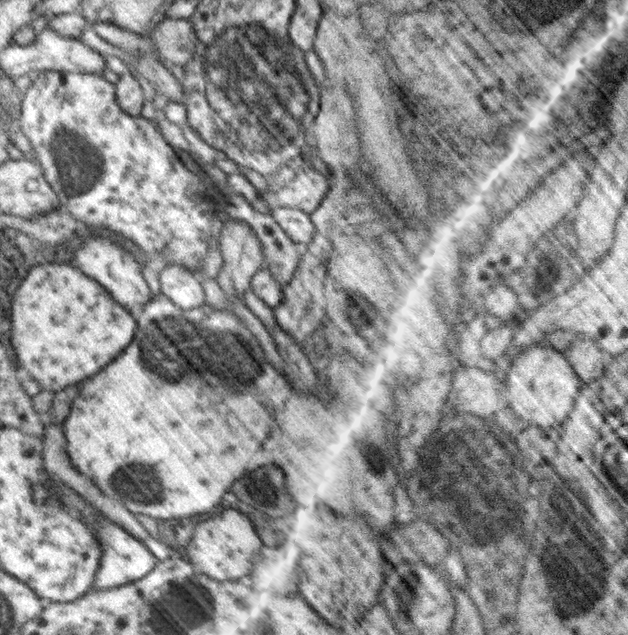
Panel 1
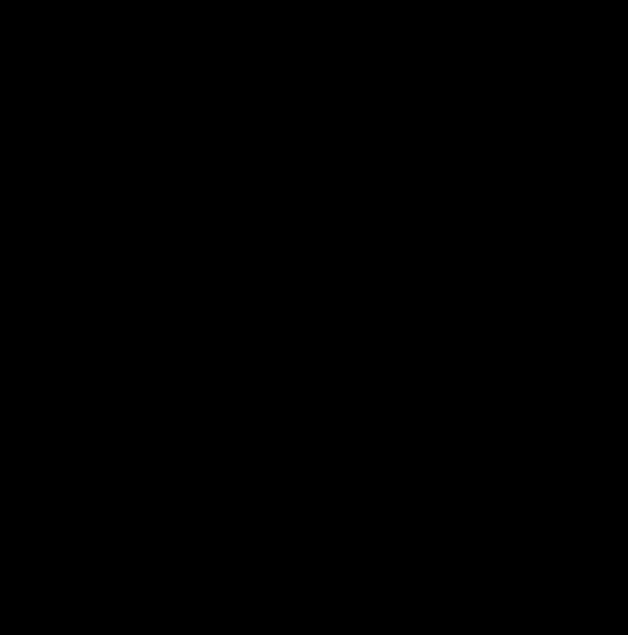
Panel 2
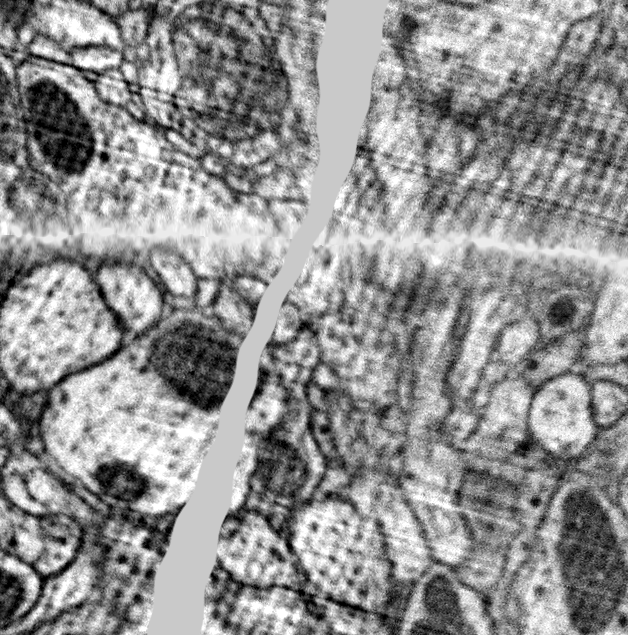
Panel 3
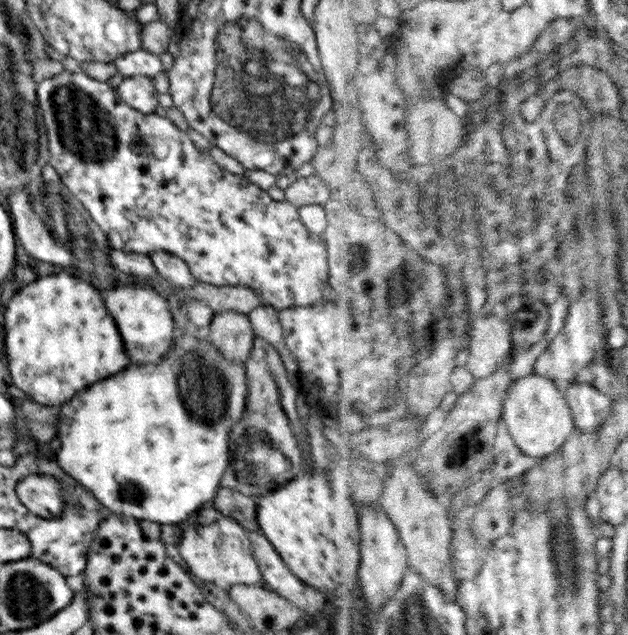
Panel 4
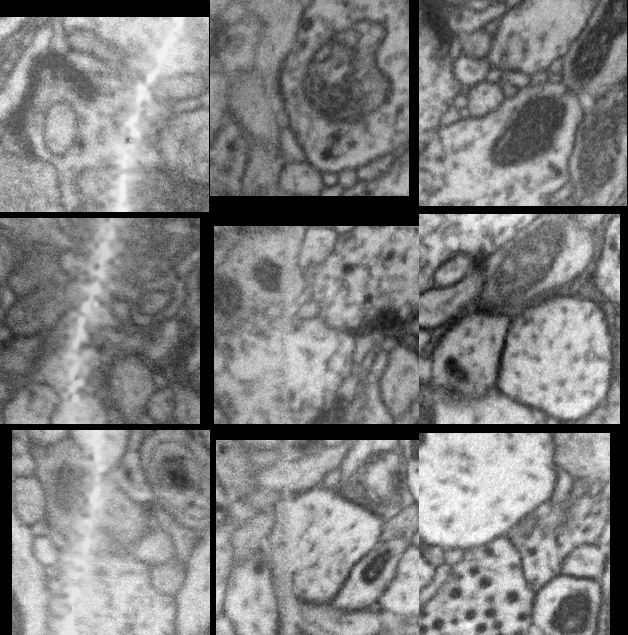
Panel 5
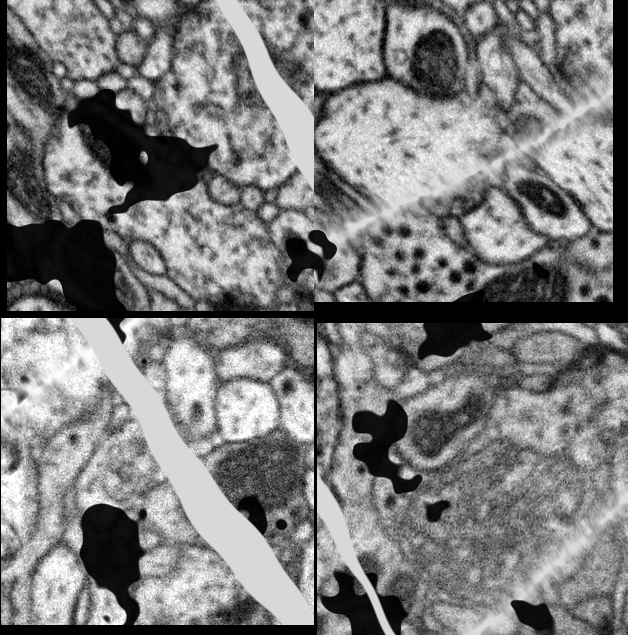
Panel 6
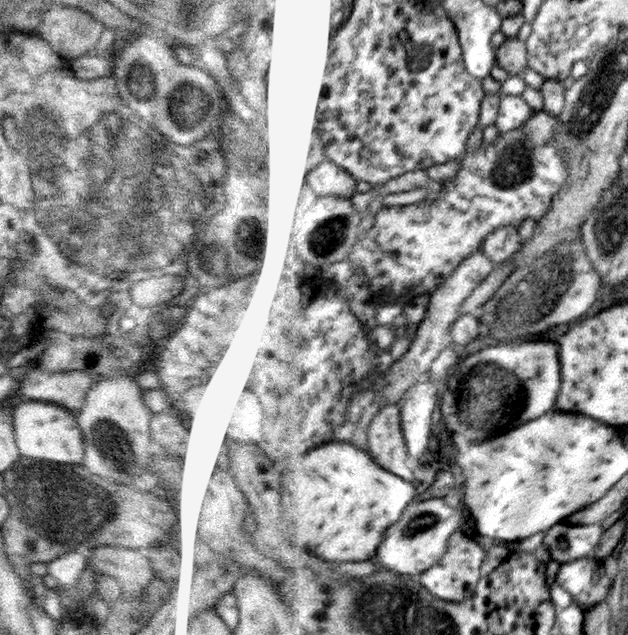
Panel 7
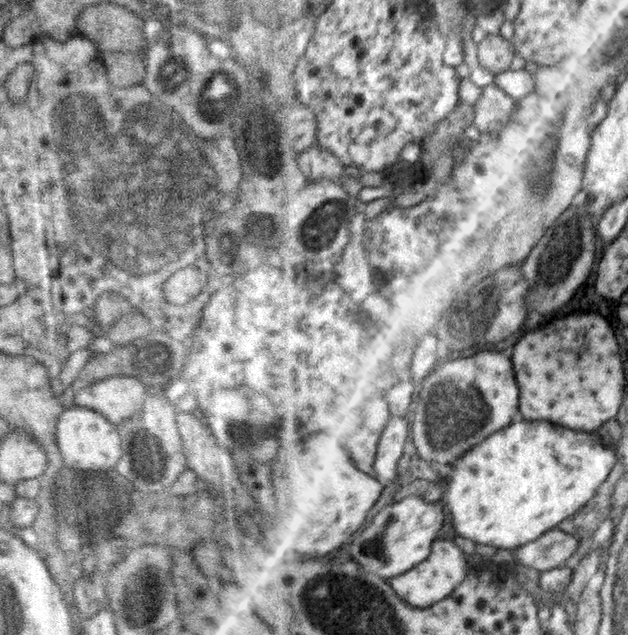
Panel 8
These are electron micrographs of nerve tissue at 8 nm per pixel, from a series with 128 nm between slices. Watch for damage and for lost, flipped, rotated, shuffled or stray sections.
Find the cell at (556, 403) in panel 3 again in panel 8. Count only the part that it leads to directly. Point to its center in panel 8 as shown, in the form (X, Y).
(84, 440)

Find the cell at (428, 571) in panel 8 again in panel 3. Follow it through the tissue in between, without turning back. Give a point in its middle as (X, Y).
(257, 557)

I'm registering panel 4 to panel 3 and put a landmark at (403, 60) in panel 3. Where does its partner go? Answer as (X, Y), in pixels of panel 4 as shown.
(389, 55)

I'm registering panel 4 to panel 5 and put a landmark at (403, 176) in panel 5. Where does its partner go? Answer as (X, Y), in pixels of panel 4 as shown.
(212, 183)

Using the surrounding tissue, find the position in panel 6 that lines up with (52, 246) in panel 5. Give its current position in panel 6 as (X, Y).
(585, 559)

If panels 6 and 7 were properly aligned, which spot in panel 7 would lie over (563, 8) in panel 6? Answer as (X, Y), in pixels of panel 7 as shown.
(347, 326)

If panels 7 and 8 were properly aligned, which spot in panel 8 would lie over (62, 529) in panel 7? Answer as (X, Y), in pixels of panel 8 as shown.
(87, 525)

